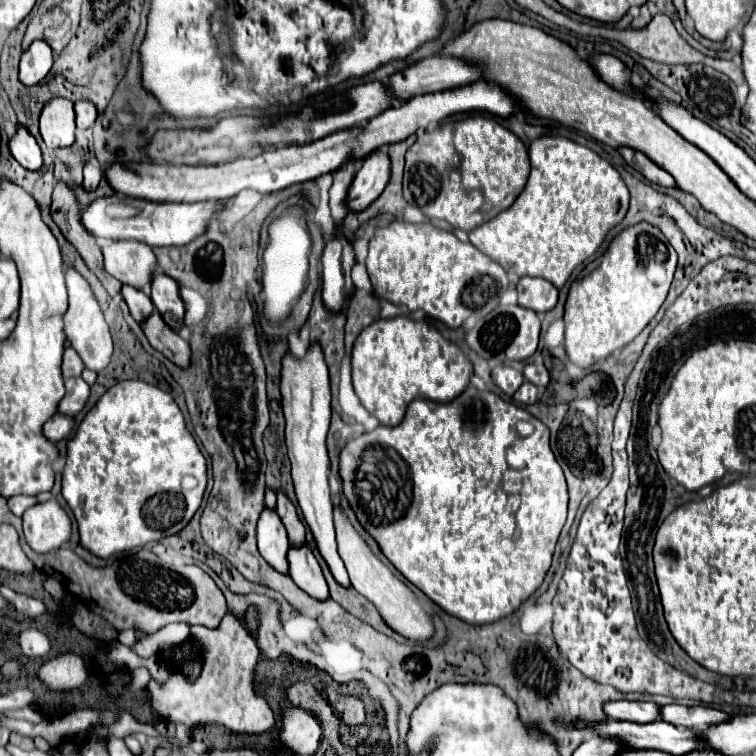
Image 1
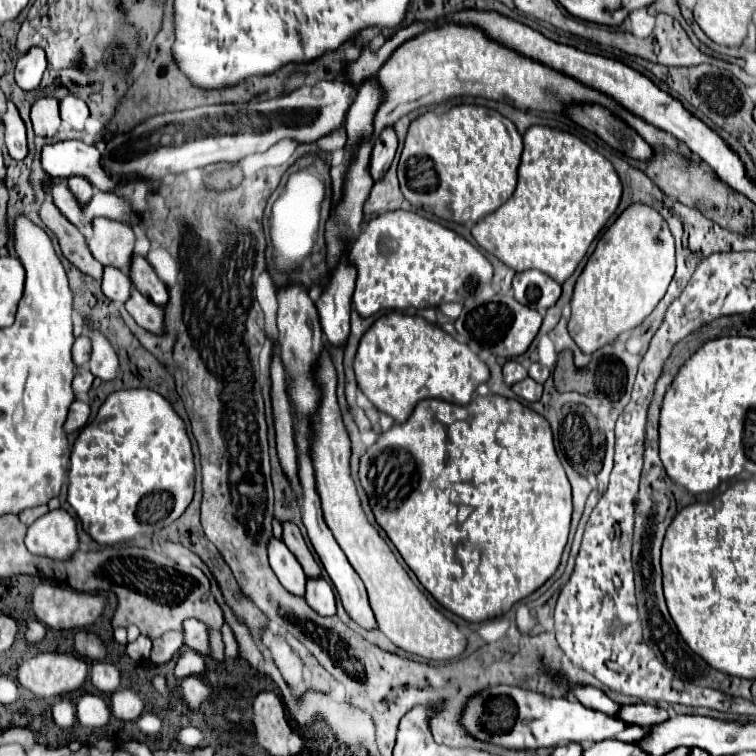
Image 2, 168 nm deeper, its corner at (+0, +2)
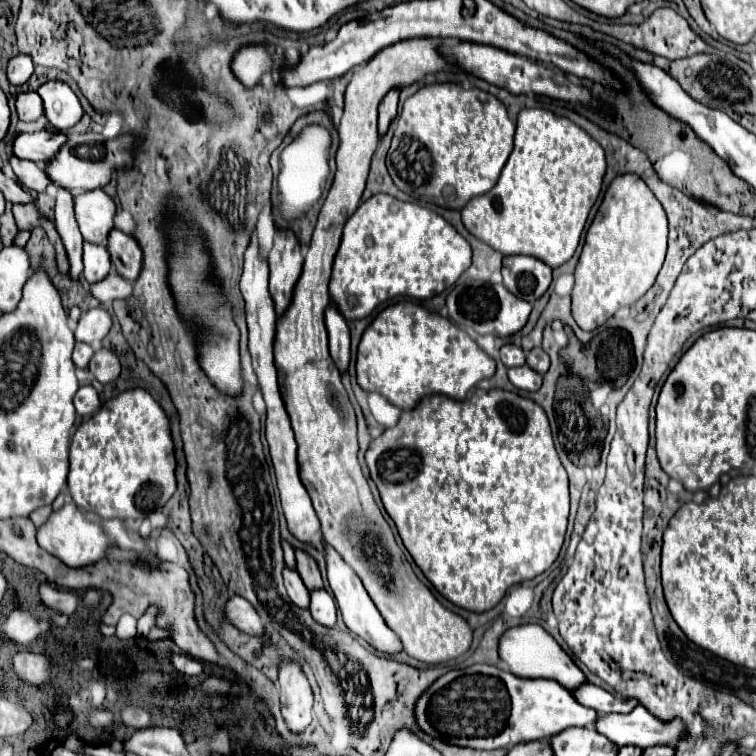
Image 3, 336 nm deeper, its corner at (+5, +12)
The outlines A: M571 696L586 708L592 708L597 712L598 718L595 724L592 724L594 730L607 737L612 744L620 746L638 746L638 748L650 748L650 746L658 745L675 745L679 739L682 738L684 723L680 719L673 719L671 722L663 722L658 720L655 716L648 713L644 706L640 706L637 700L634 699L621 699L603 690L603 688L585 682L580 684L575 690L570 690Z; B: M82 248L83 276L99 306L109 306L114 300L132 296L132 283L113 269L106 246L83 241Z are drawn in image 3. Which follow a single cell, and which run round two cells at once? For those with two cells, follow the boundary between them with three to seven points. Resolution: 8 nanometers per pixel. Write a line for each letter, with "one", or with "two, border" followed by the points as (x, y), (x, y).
A: two, border (637, 705), (628, 712), (610, 712), (598, 715)
B: two, border (112, 267), (100, 279), (89, 284)

